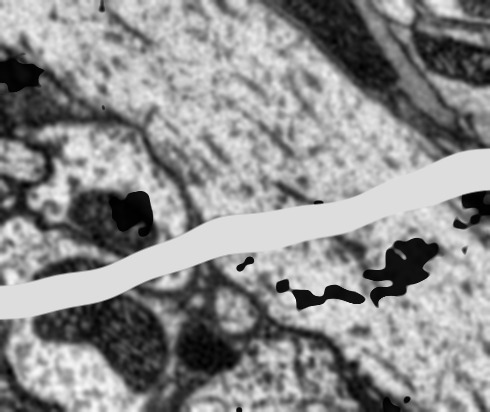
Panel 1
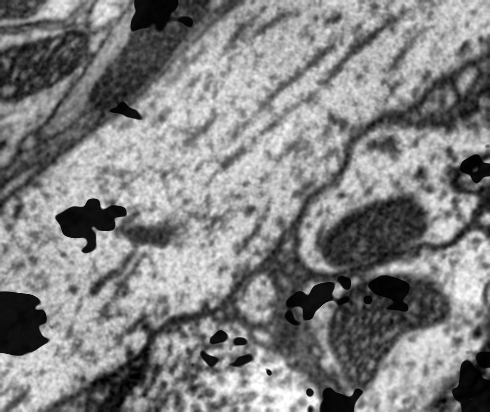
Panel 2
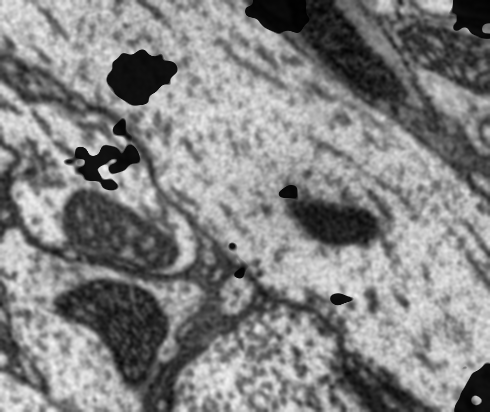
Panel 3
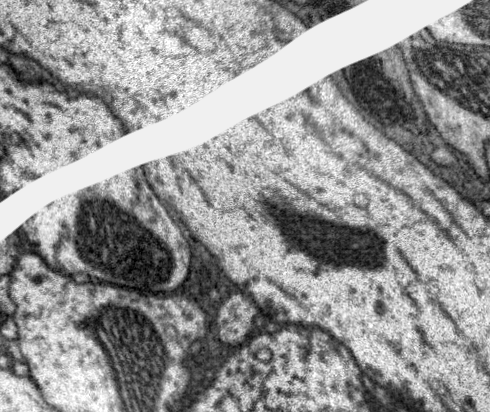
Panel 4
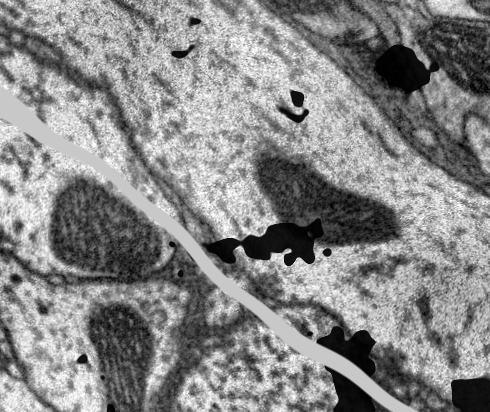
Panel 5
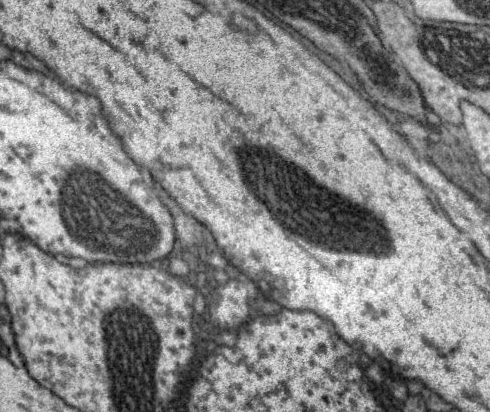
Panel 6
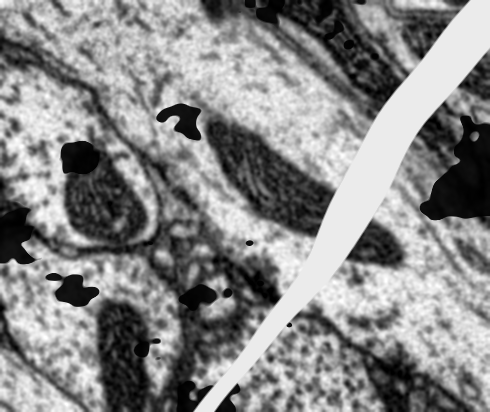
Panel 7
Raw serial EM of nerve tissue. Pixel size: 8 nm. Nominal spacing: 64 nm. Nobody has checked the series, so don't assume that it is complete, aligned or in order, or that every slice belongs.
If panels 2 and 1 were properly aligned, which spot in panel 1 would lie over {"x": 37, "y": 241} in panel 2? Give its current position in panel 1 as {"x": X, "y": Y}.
{"x": 461, "y": 258}

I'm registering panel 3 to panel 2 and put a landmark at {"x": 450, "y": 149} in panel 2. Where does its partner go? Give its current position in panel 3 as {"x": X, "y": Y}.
{"x": 49, "y": 140}

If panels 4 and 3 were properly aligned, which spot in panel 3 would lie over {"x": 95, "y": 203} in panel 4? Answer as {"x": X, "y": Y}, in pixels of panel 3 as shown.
{"x": 89, "y": 190}

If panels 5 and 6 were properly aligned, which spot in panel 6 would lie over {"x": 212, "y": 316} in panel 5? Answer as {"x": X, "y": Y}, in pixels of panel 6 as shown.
{"x": 221, "y": 314}

